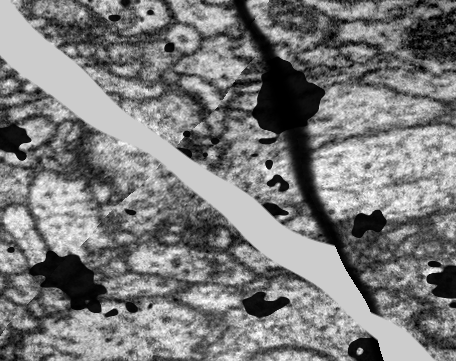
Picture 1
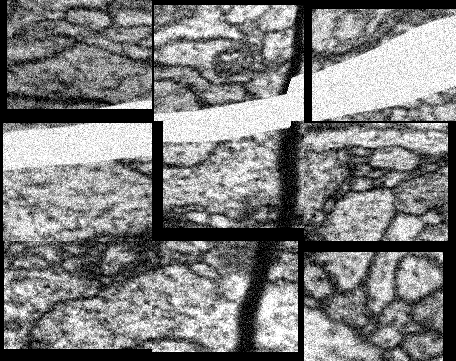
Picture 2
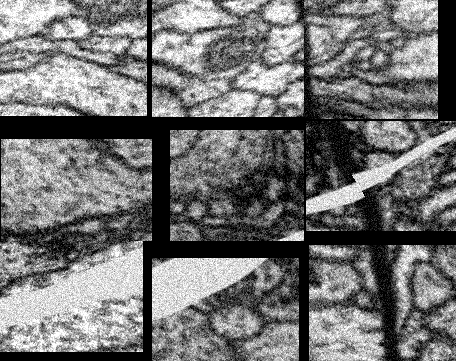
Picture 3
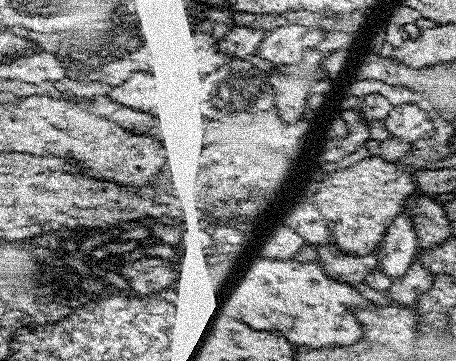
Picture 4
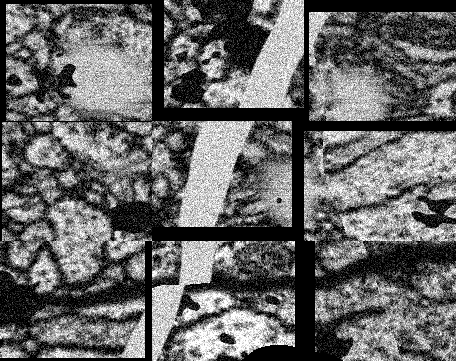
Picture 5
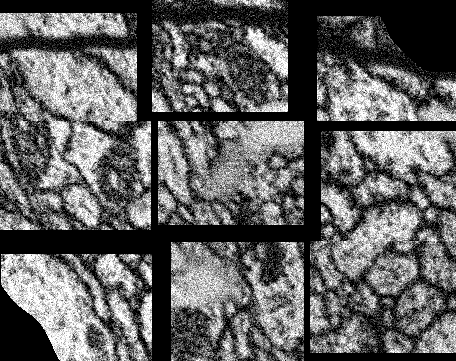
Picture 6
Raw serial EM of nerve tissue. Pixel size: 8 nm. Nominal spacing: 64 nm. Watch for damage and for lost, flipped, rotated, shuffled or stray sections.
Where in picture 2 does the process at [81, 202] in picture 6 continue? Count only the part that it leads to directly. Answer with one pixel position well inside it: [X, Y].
[251, 10]

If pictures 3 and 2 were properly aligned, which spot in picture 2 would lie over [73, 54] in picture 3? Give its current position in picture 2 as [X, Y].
[83, 43]

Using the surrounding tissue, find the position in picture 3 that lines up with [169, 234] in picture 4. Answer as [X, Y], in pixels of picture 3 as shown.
[180, 205]

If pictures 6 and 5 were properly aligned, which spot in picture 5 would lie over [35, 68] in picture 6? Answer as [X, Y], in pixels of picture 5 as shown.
[439, 149]

